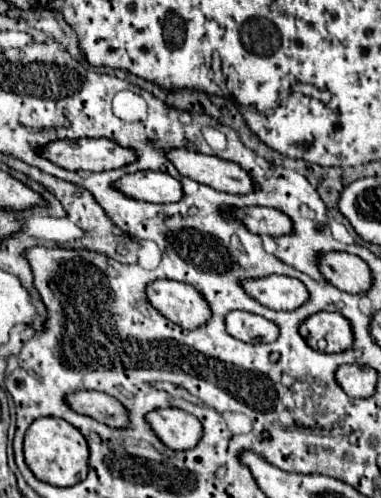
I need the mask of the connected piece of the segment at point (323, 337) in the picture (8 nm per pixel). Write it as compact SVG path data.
M318 311L304 319L298 327L302 339L320 353L340 353L352 347L354 335L350 329L350 321L346 321L340 313Z

